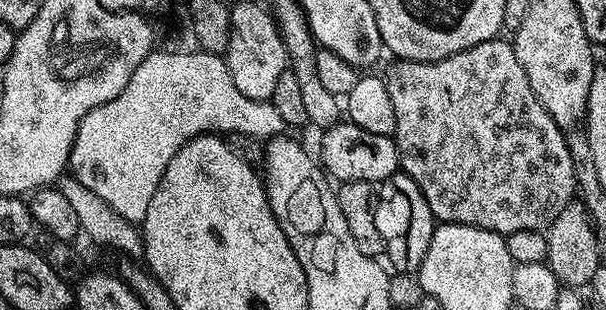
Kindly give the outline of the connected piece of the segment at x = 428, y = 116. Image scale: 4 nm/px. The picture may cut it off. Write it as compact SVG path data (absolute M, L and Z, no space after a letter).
M508 38L488 39L477 43L471 49L463 49L434 63L413 63L409 59L398 58L394 58L392 62L393 64L383 71L383 78L387 85L387 93L391 97L391 106L395 109L395 133L392 137L397 142L400 170L410 175L415 185L419 185L434 220L471 225L504 236L519 233L523 229L545 231L555 221L555 217L563 213L566 205L574 202L577 191L577 168L569 152L569 146L565 143L565 134L559 129L559 125L555 125L551 113L547 113L539 97L535 97L535 89L531 89L531 81L527 81L527 73L523 65L519 65L519 57L515 57L515 49Z

